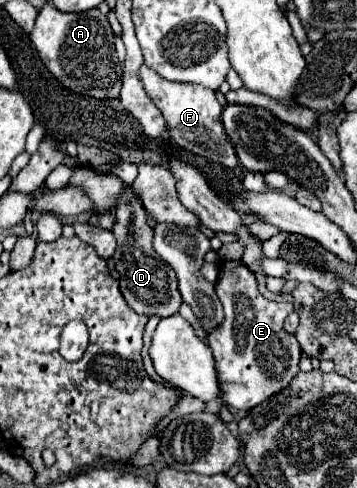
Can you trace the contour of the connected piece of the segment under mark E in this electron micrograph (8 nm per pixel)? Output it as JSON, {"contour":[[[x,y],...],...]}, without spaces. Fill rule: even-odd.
{"contour":[[[223,261],[215,291],[225,309],[225,323],[209,335],[209,347],[217,361],[223,381],[221,399],[237,411],[249,411],[269,395],[281,391],[299,373],[301,347],[295,335],[283,329],[285,319],[293,313],[293,303],[265,299],[257,289],[257,279],[243,261]]]}

